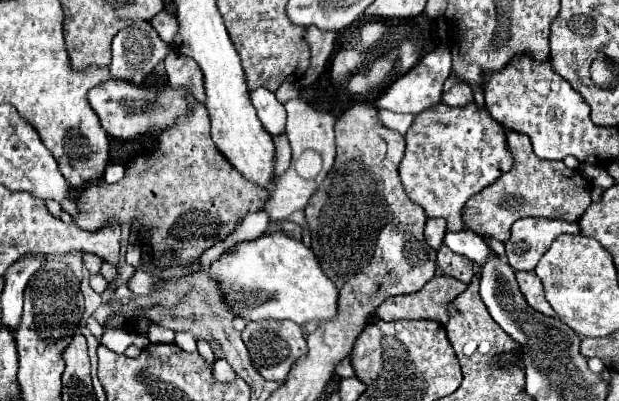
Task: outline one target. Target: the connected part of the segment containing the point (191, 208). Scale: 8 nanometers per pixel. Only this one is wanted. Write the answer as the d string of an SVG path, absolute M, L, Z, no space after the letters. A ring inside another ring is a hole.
M190 99L188 115L178 117L174 125L158 137L158 143L152 151L134 157L126 165L126 175L122 177L122 181L114 185L98 181L96 185L90 185L86 193L80 195L80 199L76 201L78 217L74 217L74 223L86 231L94 231L96 227L102 227L102 223L134 223L136 219L142 227L150 227L150 239L146 243L152 247L154 255L162 255L168 249L176 249L178 259L196 259L206 249L222 241L228 233L232 233L236 223L240 223L240 215L244 217L248 211L264 209L268 197L270 193L264 187L244 179L216 149L210 137L210 121L206 115L206 107L196 99Z

